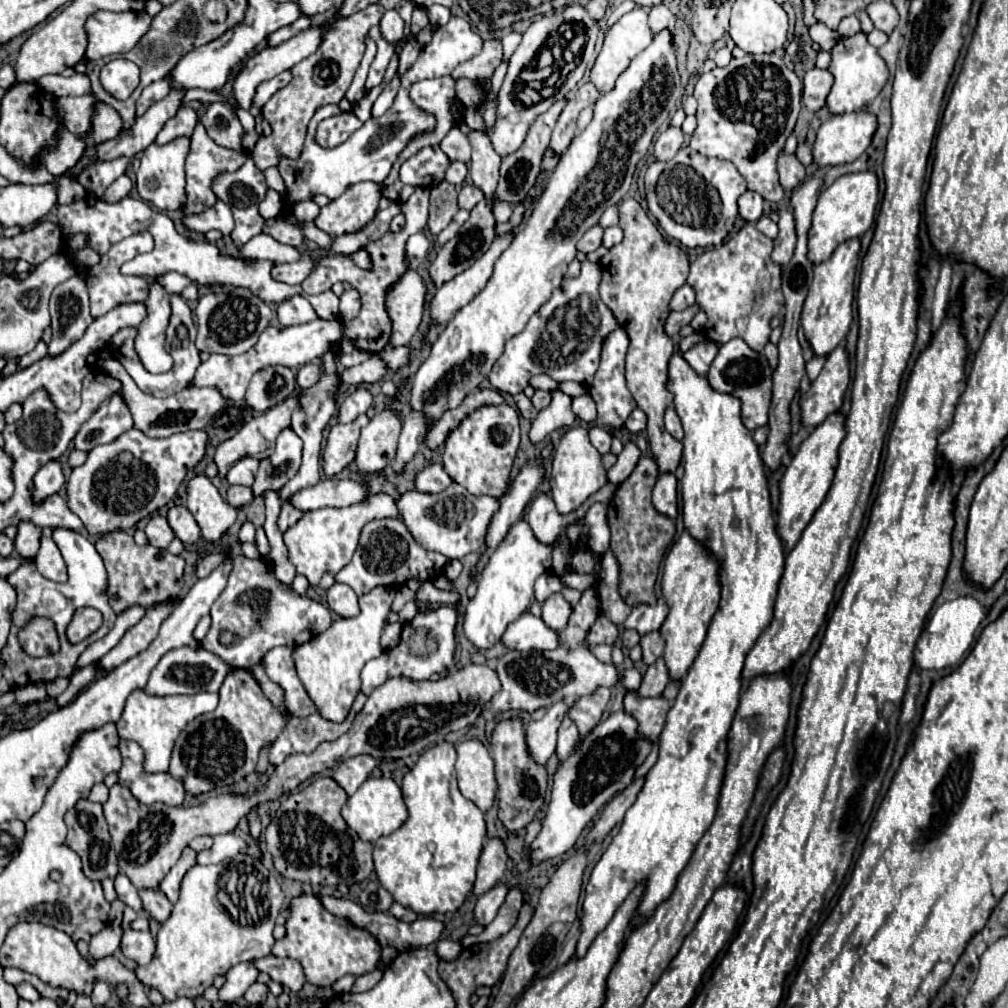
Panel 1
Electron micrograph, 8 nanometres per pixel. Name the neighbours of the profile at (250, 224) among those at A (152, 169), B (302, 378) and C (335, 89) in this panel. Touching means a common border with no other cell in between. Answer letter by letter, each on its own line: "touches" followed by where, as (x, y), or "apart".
A: apart
B: apart
C: touches (255, 163)

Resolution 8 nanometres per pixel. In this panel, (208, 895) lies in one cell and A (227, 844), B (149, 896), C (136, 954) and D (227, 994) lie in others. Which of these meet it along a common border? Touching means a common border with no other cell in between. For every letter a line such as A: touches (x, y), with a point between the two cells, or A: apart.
A: touches (210, 864)
B: touches (169, 915)
C: touches (153, 955)
D: touches (238, 963)

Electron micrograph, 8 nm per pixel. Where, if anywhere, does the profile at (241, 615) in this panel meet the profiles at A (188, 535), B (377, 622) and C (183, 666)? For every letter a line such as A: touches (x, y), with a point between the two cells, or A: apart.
A: apart
B: touches (317, 634)
C: touches (218, 654)

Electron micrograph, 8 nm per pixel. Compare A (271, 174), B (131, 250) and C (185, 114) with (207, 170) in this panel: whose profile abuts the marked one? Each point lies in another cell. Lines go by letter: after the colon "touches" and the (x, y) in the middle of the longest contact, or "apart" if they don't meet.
A: apart
B: apart
C: touches (194, 129)

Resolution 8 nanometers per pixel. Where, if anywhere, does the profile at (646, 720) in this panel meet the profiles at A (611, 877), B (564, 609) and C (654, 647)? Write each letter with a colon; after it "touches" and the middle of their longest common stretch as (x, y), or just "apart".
A: touches (664, 723)
B: apart
C: apart

